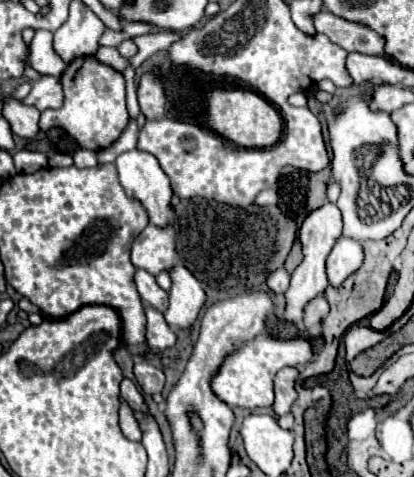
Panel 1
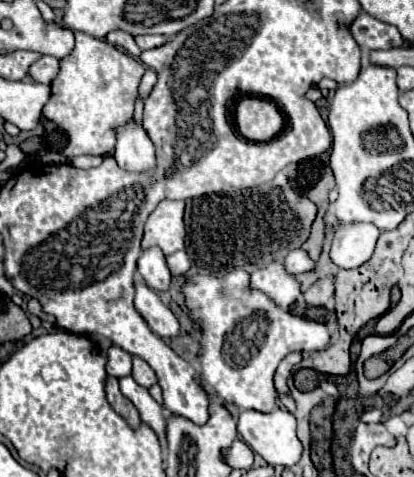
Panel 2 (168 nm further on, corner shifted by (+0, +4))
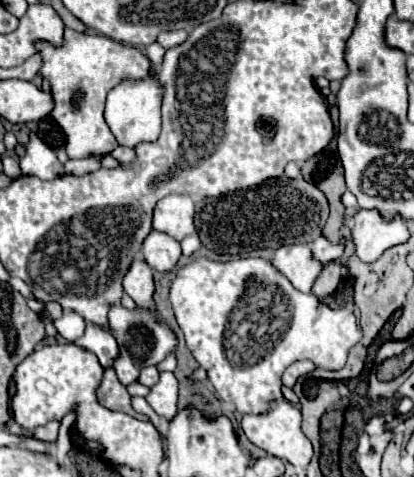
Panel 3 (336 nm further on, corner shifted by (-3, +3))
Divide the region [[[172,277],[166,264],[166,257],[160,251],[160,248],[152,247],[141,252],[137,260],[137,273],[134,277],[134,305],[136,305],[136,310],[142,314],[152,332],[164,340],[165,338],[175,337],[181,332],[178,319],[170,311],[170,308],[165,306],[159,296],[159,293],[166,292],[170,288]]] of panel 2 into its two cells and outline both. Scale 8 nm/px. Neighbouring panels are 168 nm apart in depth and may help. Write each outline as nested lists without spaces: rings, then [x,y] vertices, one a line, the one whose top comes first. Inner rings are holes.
[[[158,247],[143,250],[137,260],[137,273],[152,291],[166,292],[171,286],[171,272],[166,257]]]
[[[135,273],[134,287],[134,305],[152,332],[164,340],[177,336],[181,332],[180,323],[170,308],[162,302],[159,293],[152,291],[138,273]]]

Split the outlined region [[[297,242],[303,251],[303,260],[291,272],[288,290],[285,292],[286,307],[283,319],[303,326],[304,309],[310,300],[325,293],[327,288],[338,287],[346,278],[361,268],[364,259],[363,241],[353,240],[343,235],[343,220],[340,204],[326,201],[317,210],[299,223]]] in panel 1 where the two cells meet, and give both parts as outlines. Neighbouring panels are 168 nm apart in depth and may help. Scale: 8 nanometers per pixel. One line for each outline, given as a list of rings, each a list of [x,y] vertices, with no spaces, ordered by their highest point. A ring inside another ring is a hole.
[[[326,201],[317,210],[309,212],[308,216],[299,223],[297,242],[301,245],[303,260],[291,272],[289,288],[285,292],[286,307],[283,313],[284,320],[293,322],[299,328],[302,328],[306,305],[310,303],[310,300],[325,293],[326,289],[330,288],[325,264],[334,244],[336,244],[336,240],[340,239],[340,236],[343,236],[343,220],[340,204]]]
[[[340,236],[325,264],[330,287],[338,287],[361,268],[365,259],[363,241]]]

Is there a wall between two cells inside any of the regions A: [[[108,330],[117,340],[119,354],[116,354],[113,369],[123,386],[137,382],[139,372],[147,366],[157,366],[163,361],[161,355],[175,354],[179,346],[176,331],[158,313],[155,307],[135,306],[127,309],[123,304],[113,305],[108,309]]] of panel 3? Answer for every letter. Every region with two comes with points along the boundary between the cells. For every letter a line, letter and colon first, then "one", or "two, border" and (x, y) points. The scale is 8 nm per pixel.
A: one

